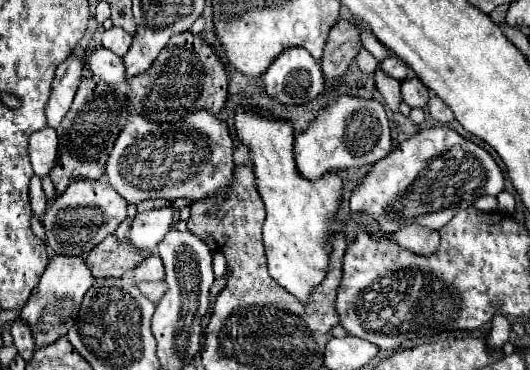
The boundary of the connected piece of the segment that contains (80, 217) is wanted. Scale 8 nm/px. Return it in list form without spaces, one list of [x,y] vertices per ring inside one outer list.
[[[76,180],[46,208],[42,218],[46,244],[54,250],[54,254],[84,258],[84,254],[88,254],[96,244],[116,232],[120,222],[126,218],[126,206],[126,200],[114,192],[110,184],[98,180]]]

